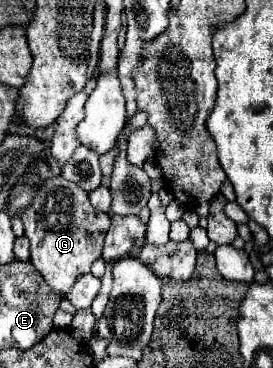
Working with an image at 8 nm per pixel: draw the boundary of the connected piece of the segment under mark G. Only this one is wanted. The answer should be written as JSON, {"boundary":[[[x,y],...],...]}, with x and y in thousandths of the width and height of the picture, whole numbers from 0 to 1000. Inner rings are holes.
{"boundary":[[[209,478],[158,495],[121,554],[77,576],[77,598],[92,609],[92,641],[114,652],[114,717],[194,783],[194,793],[245,810],[267,761],[326,745],[333,717],[370,701],[377,647],[407,614],[407,592],[348,571],[326,549],[326,527],[275,495]]]}

